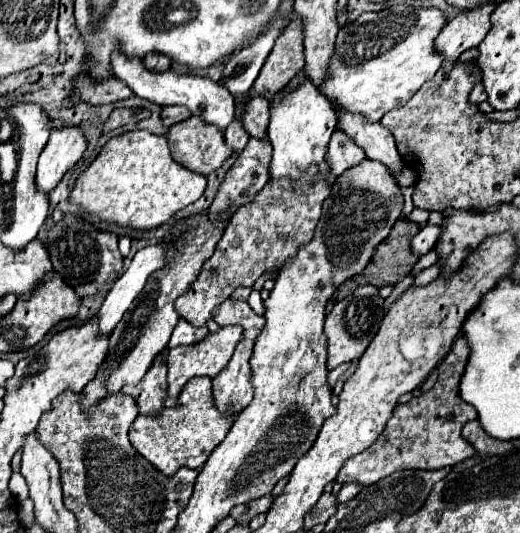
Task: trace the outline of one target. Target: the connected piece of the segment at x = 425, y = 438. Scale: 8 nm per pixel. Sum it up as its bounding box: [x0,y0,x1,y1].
[338,336,476,486]

